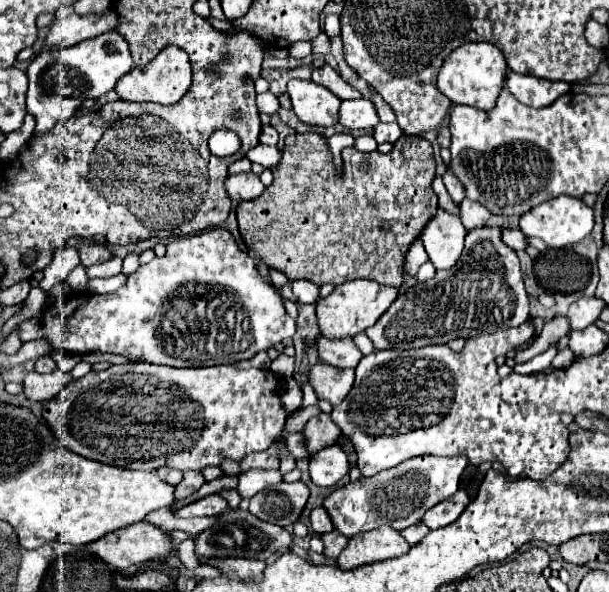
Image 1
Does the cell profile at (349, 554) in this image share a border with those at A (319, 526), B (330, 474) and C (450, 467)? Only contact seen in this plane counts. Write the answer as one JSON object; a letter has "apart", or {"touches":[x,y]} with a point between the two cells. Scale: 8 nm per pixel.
{"A":"apart","B":"apart","C":{"touches":[376,528]}}

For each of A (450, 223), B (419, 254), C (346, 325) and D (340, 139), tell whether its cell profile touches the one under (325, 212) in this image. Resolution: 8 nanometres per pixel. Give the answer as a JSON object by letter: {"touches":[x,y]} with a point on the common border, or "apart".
{"A":{"touches":[427,222]},"B":{"touches":[403,258]},"C":{"touches":[370,279]},"D":{"touches":[329,150]}}

